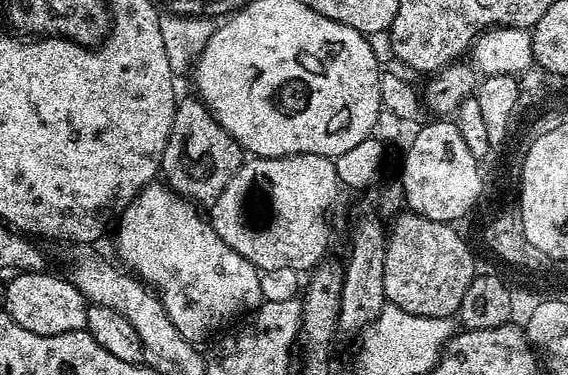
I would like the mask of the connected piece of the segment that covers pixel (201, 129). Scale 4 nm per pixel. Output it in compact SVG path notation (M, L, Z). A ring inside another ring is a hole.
M182 99L178 103L165 156L161 160L161 172L164 183L178 196L201 206L212 205L225 193L225 187L241 168L243 149L200 99L192 99Z

